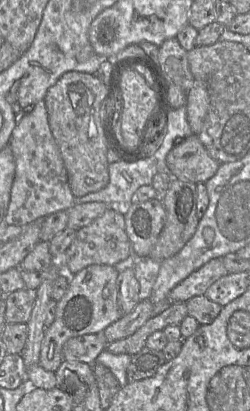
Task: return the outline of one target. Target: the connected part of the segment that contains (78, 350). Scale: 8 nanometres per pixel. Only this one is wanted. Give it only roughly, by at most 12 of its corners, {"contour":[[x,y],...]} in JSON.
{"contour":[[103,332],[73,337],[65,361],[93,364],[108,344]]}

